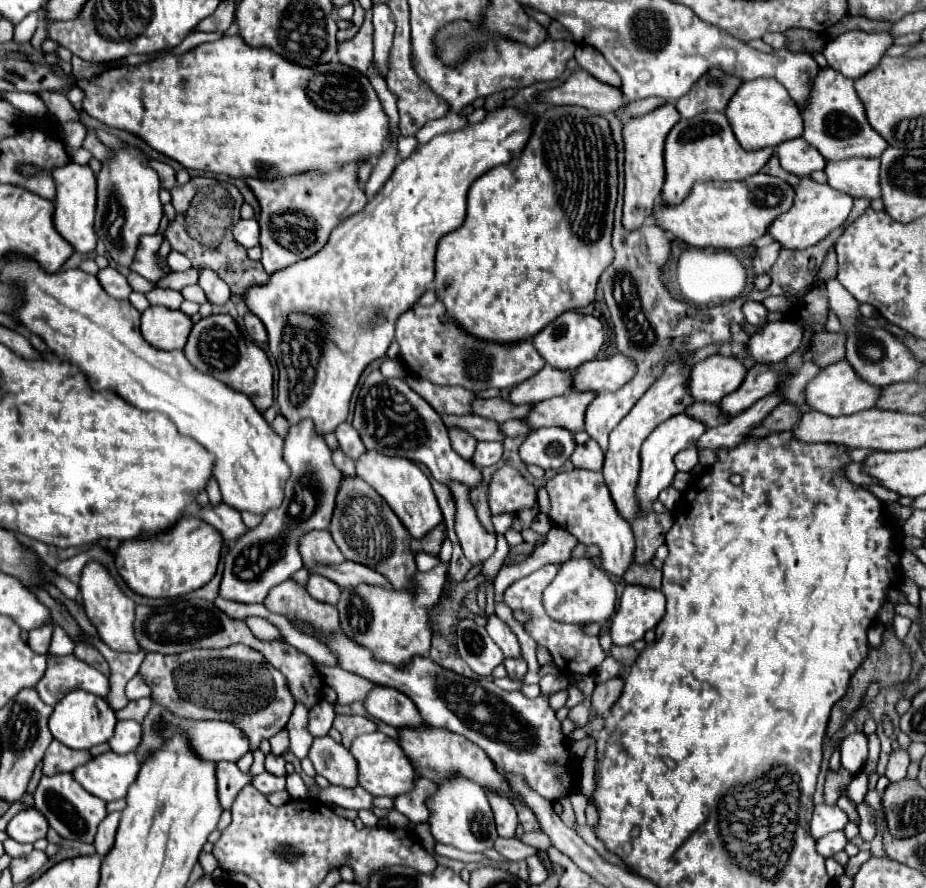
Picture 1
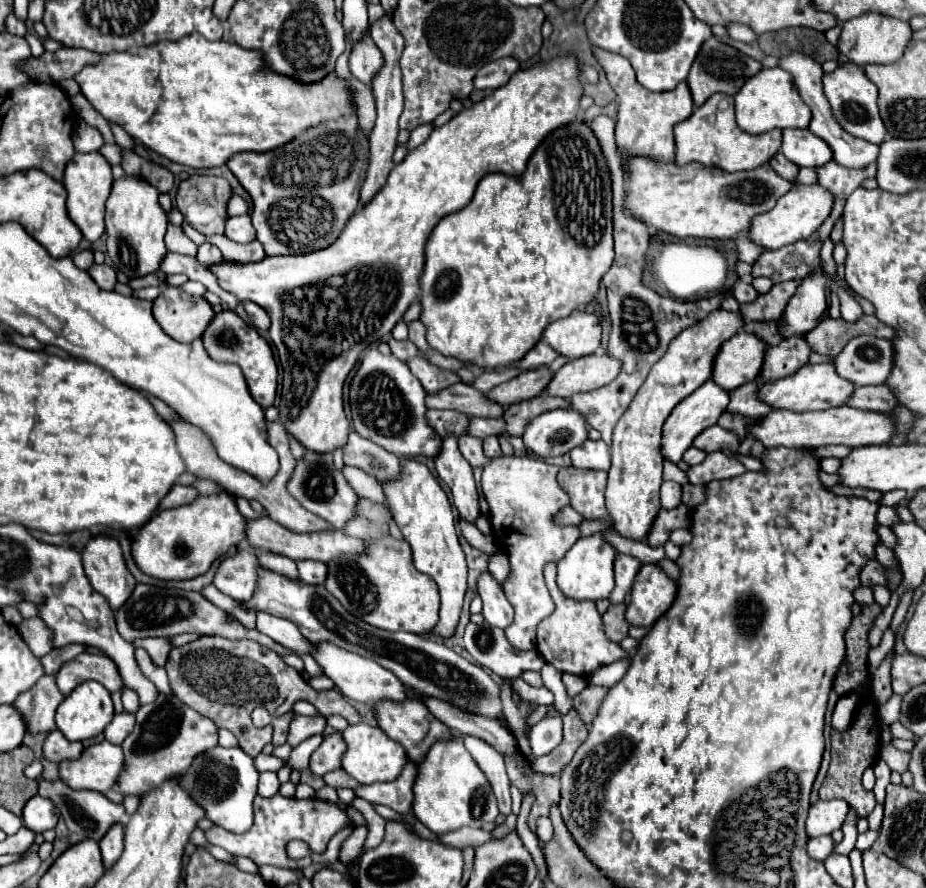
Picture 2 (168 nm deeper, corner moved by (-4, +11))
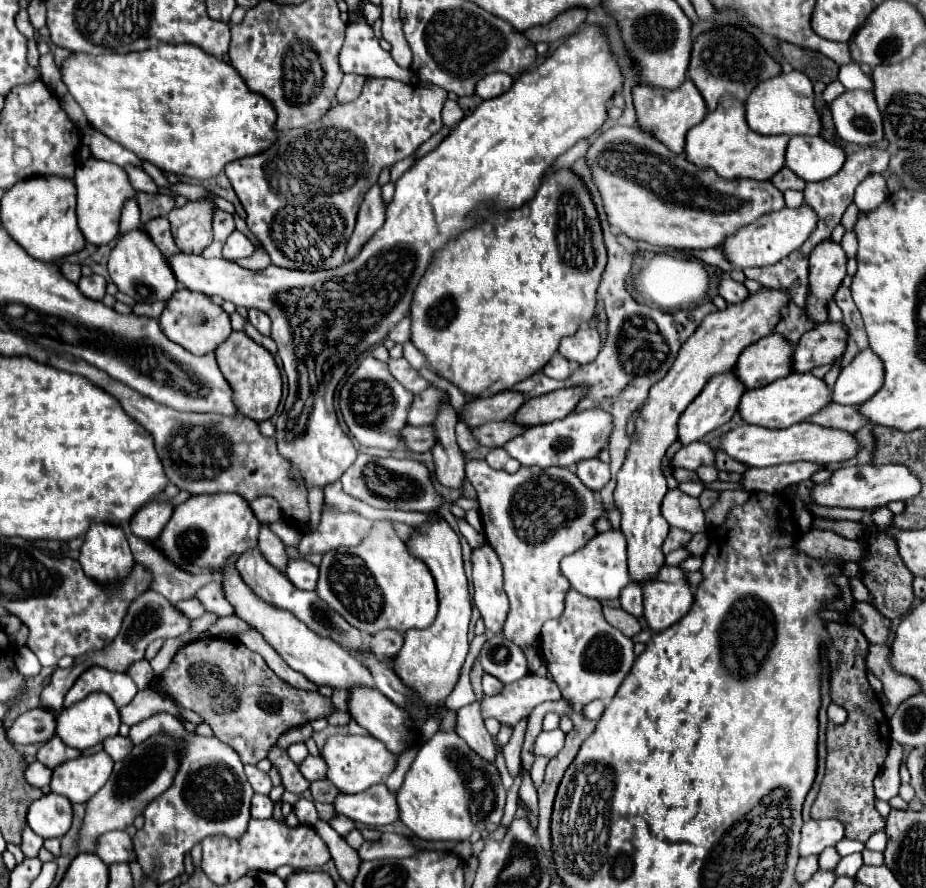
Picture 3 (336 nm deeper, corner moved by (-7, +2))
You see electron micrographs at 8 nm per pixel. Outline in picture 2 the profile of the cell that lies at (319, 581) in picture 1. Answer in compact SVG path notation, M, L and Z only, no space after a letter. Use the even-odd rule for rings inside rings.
M299 560L297 570L299 570L299 580L301 582L305 582L305 584L323 584L327 564L313 562L313 560Z

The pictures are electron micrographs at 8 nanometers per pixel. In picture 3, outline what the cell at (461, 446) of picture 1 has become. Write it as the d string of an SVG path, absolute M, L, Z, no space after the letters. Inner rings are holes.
M472 459L466 463L466 479L474 485L480 501L480 515L484 525L484 535L494 547L496 555L504 567L504 591L510 599L510 613L504 625L504 637L520 649L534 647L536 637L540 635L542 625L548 619L560 617L564 611L564 595L570 589L566 577L560 573L560 559L578 551L594 535L594 521L602 515L602 505L596 501L594 491L590 491L570 469L564 467L520 467L516 473L506 473L492 469L482 459Z

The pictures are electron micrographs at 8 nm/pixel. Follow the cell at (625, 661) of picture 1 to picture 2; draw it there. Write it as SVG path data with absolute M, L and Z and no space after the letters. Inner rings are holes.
M611 604L607 608L607 612L603 614L603 622L605 622L605 634L613 640L613 642L621 642L627 636L629 624L625 620L625 604Z

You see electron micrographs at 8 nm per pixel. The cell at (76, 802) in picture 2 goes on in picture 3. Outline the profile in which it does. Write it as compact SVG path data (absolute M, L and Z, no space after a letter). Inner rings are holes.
M126 831L104 833L104 837L100 837L100 845L96 845L96 853L106 865L128 861L134 855L132 839Z

